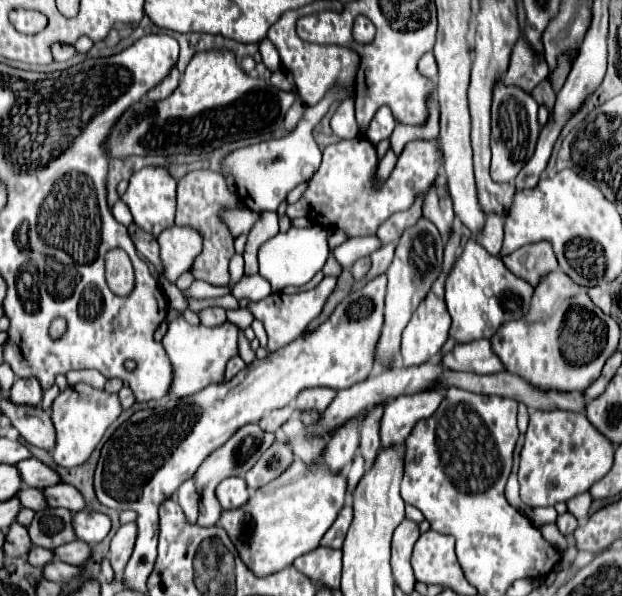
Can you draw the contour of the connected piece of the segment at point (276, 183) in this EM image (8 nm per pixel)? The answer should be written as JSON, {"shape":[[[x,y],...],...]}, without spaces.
{"shape":[[[353,87],[331,91],[329,95],[325,95],[325,99],[321,103],[305,109],[305,115],[301,117],[297,127],[291,133],[287,133],[285,137],[241,147],[223,159],[223,175],[231,173],[235,177],[237,194],[245,203],[245,207],[249,207],[255,213],[277,211],[279,203],[287,197],[287,193],[291,189],[295,189],[299,183],[309,181],[313,177],[313,173],[317,171],[317,167],[321,163],[321,151],[313,139],[313,127],[321,121],[321,117],[327,113],[327,109],[333,101],[343,101],[345,97],[349,97],[349,93],[353,93]]]}

